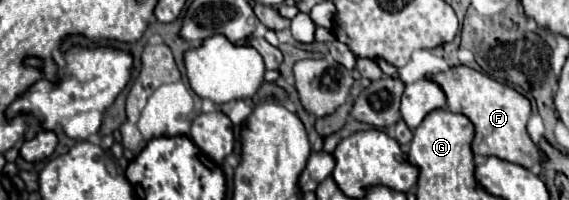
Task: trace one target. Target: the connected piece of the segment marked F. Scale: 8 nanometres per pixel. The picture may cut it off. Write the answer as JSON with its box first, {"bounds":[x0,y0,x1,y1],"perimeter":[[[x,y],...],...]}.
{"bounds":[429,66,539,168],"perimeter":[[[451,66],[447,72],[429,74],[429,80],[441,86],[449,100],[449,110],[455,114],[463,114],[471,120],[475,126],[475,136],[471,142],[473,154],[479,156],[497,156],[501,160],[521,164],[525,168],[531,168],[533,164],[539,164],[539,148],[531,142],[525,124],[531,116],[531,106],[525,96],[515,92],[513,88],[489,78],[483,72],[477,72],[469,66]]]}

